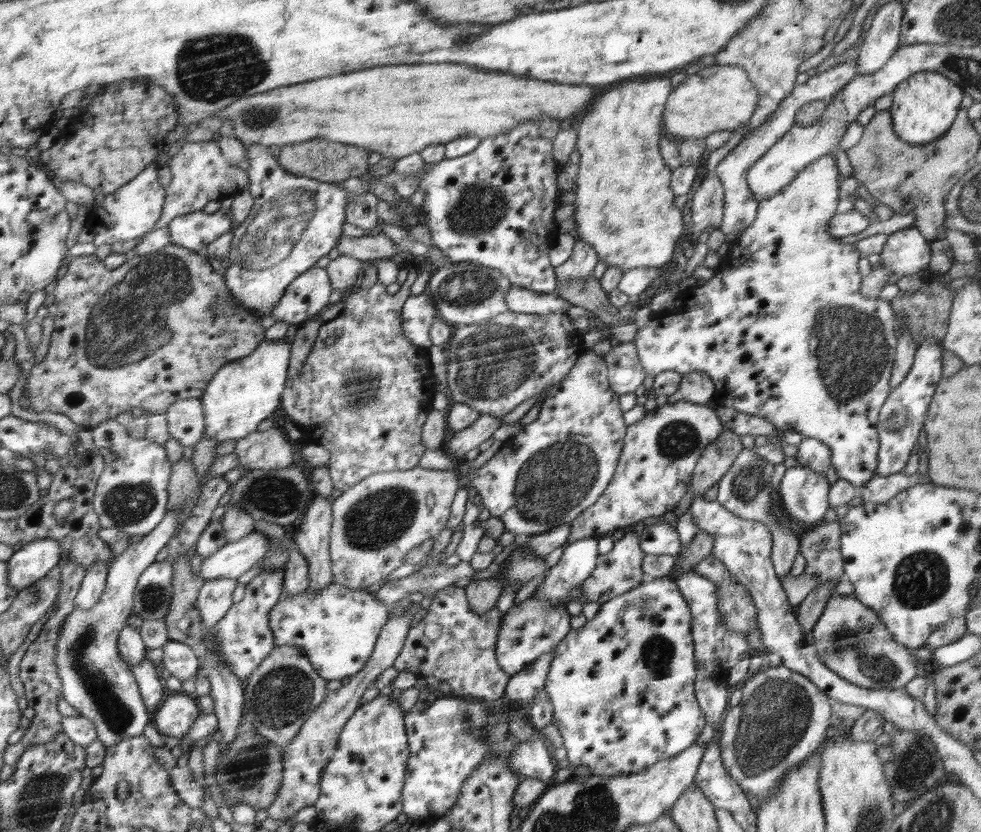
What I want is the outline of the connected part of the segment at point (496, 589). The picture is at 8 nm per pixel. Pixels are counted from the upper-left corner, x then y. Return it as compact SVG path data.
M492 577L464 582L463 585L470 610L476 614L484 614L484 612L494 609L503 592L501 582Z

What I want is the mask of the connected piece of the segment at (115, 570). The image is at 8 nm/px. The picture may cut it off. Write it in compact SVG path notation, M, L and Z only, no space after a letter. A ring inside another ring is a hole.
M169 512L163 521L154 532L114 558L102 601L93 610L76 606L76 611L62 627L57 663L65 684L64 696L70 705L96 723L99 740L106 748L142 735L152 722L137 676L131 664L124 660L119 646L128 619L135 614L135 597L140 579L176 536L180 514Z

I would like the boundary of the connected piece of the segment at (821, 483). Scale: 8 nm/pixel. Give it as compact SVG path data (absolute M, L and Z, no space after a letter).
M798 464L786 469L776 488L780 506L788 518L802 524L805 530L818 526L829 511L829 490L832 485L826 477Z

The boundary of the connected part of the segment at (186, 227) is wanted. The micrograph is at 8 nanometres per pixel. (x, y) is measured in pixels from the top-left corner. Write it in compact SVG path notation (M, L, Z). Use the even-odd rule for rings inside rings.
M221 210L212 214L198 211L179 216L169 229L174 244L204 253L208 245L230 232L234 223L232 215Z

